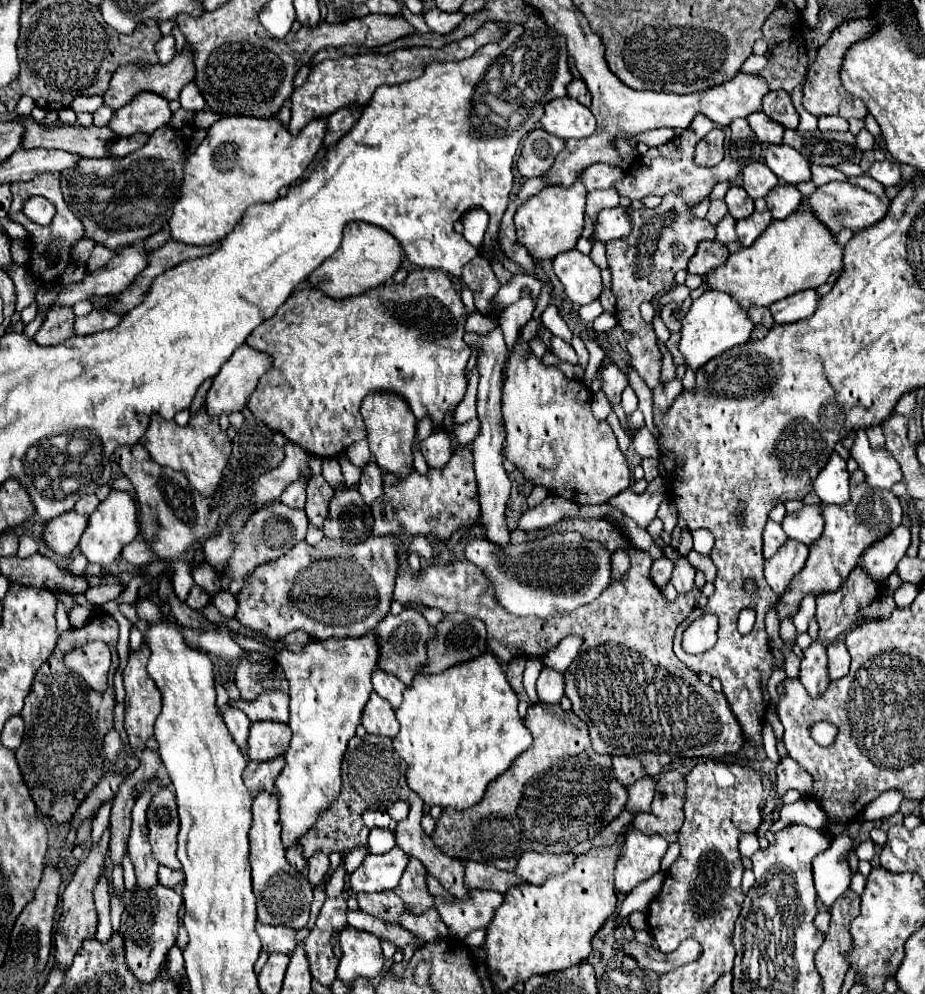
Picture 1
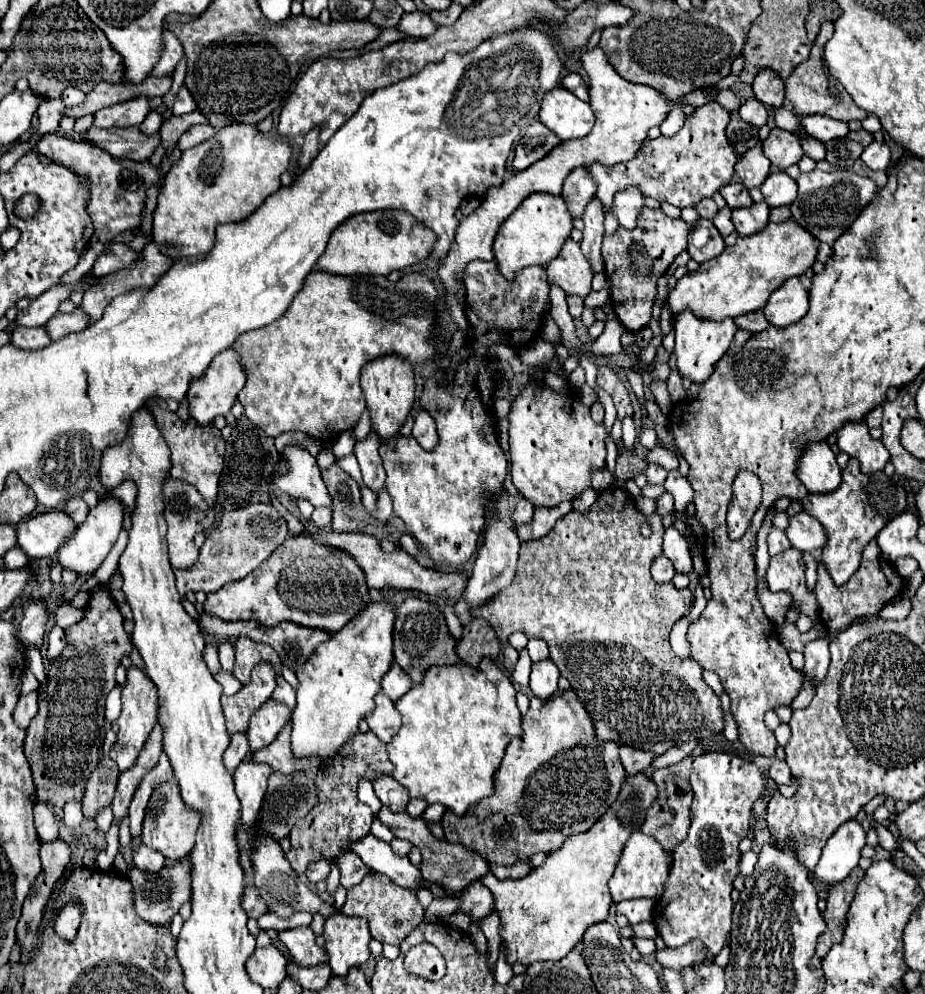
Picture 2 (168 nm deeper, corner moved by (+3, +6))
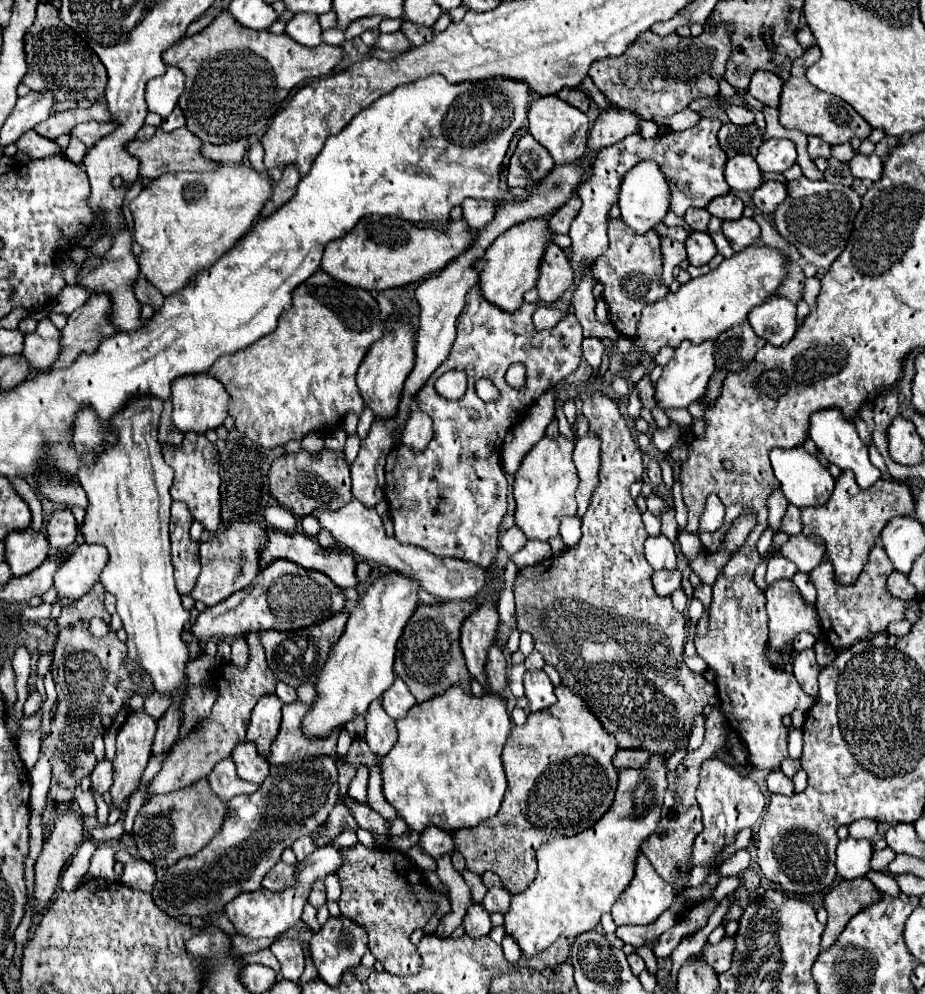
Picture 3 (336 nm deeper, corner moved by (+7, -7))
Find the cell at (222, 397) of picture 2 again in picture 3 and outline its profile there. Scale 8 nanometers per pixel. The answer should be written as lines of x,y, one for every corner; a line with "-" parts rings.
209,374
203,376
183,376
183,380
175,380
171,386
171,402
173,402
173,424
183,432
197,432
205,434
209,428
223,426
225,418
229,416
229,402
231,396
225,392
225,386

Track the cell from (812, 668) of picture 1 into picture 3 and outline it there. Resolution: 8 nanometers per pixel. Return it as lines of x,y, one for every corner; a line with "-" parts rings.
813,648
795,654
795,658
793,658
793,674
795,674
799,686
803,688
803,692
813,696
813,698
817,696
817,690
819,690
819,686
817,686
819,670
821,668
819,668
819,664
815,660

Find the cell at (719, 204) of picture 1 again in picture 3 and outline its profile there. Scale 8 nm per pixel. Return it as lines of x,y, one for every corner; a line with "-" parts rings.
689,208
685,214
685,222
691,226
691,230
697,232
707,232
707,224
711,220
711,214
707,208

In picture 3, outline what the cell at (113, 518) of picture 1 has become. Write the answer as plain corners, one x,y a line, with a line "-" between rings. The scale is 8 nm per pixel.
77,544
55,572
57,596
79,600
99,582
99,572
107,564
107,548
103,544

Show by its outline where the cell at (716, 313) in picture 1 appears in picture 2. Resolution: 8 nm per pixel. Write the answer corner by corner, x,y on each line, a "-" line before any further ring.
685,311
675,319
675,357
677,357
677,369
681,377
691,379
693,383
703,383
715,369
715,363
725,355
729,349
733,335
735,335
735,321
723,319
723,321
705,321
691,315
691,311

